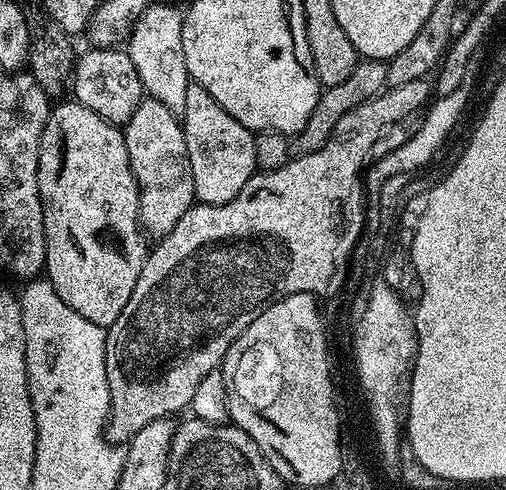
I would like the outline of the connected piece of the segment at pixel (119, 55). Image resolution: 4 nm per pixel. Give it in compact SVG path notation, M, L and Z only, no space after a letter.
M90 47L90 52L85 52L76 57L73 66L73 79L71 92L74 92L76 103L95 110L107 122L124 126L135 114L135 110L146 95L145 88L139 82L139 70L135 70L135 62L131 62L128 51L120 47L98 48Z

